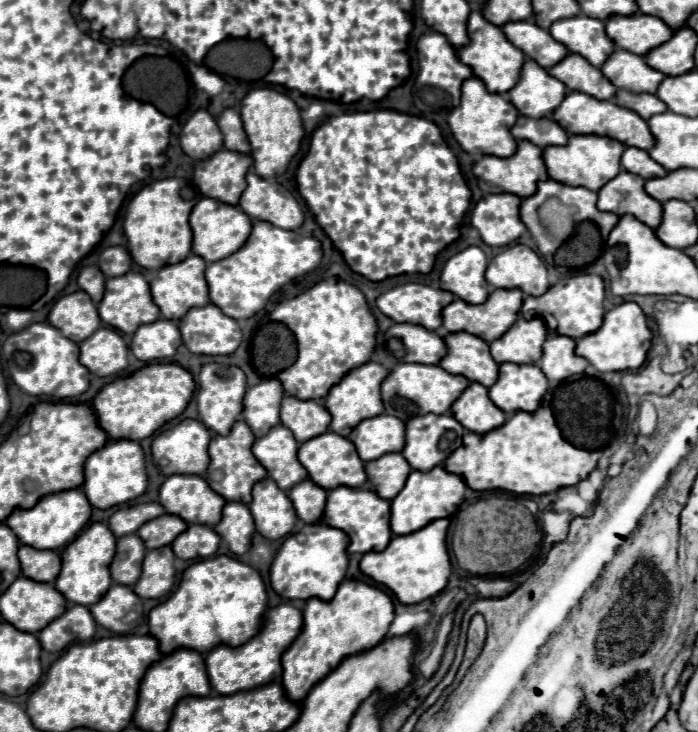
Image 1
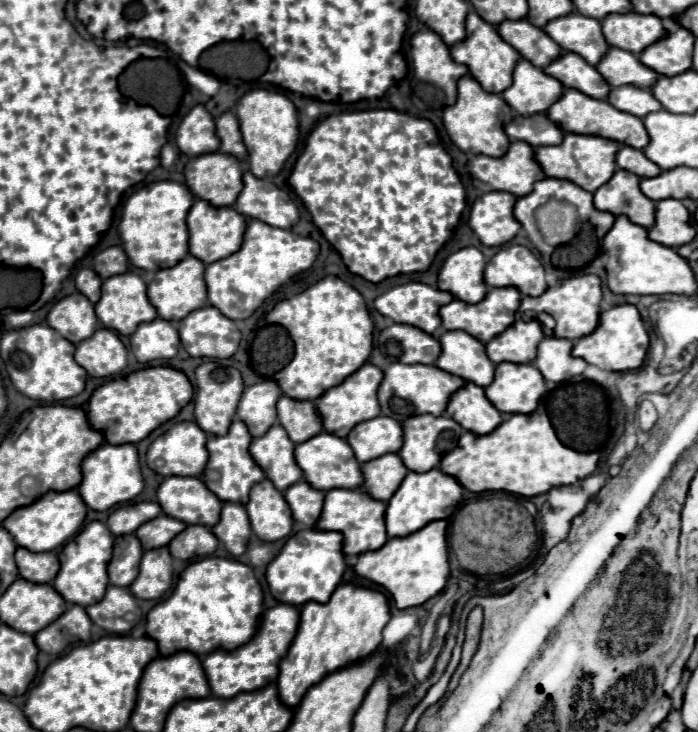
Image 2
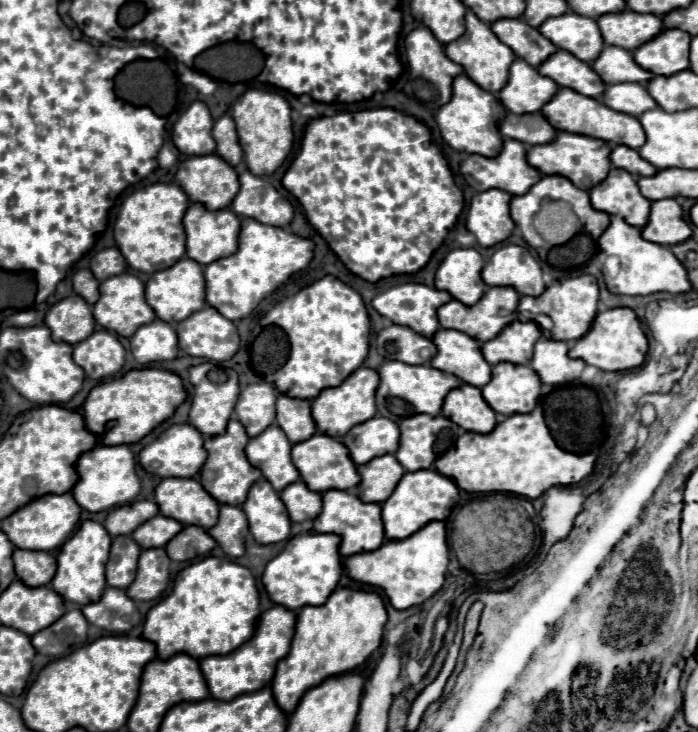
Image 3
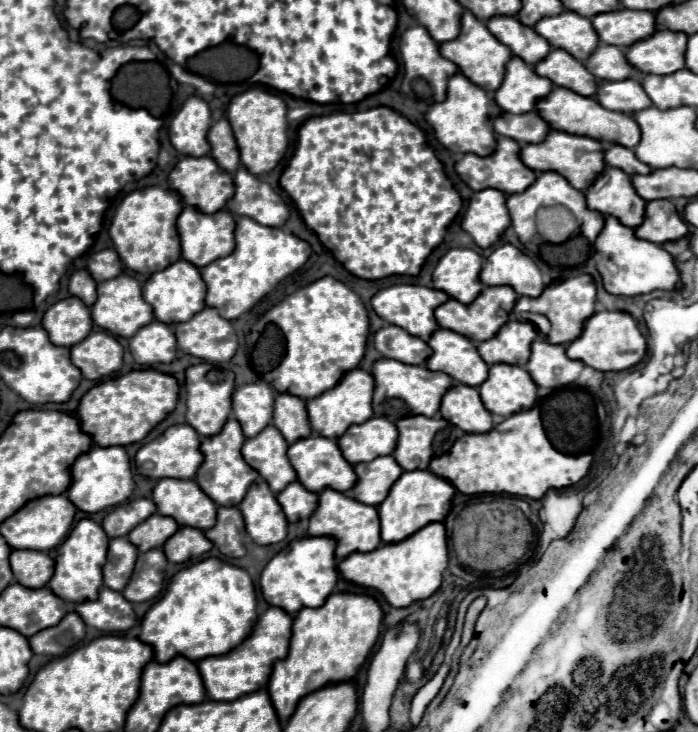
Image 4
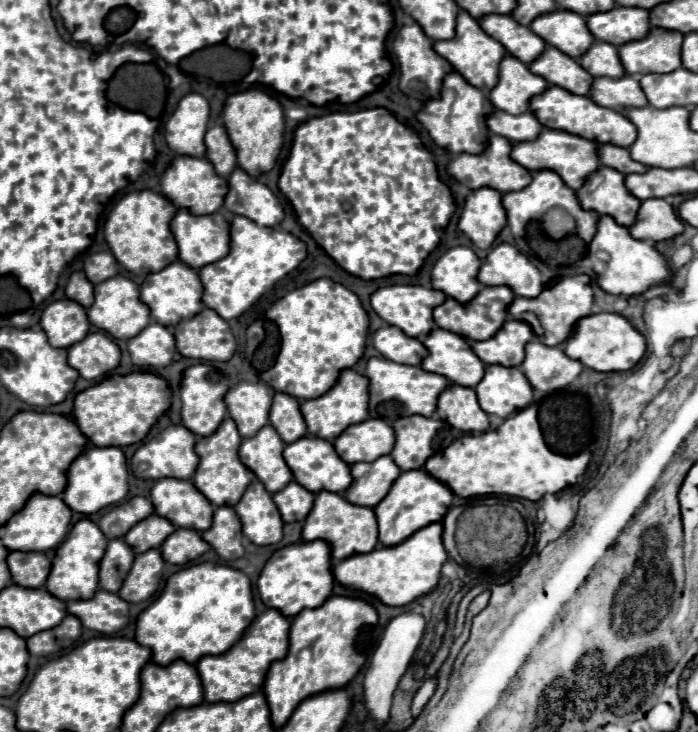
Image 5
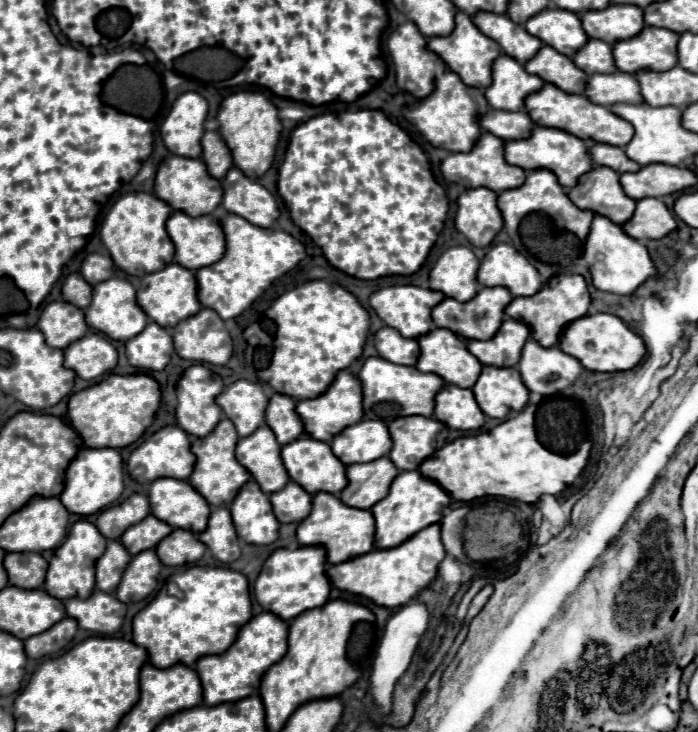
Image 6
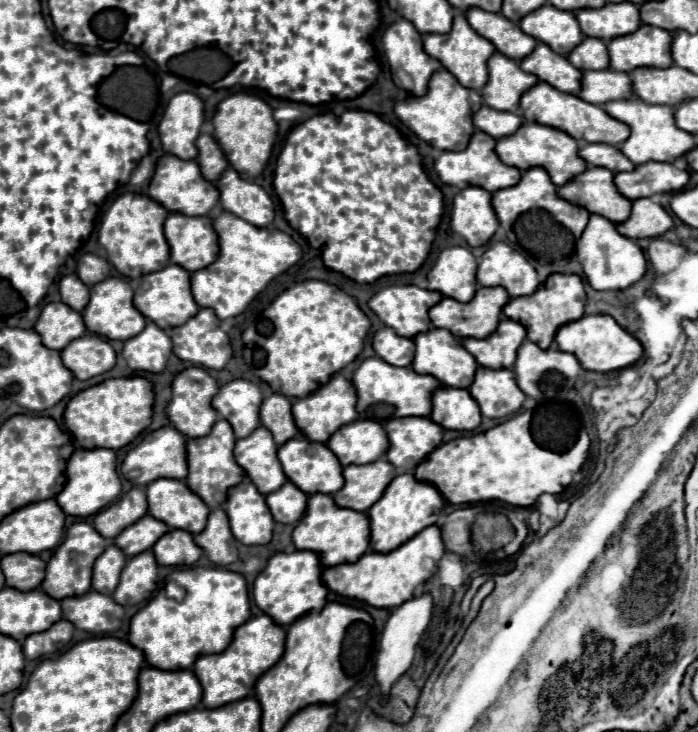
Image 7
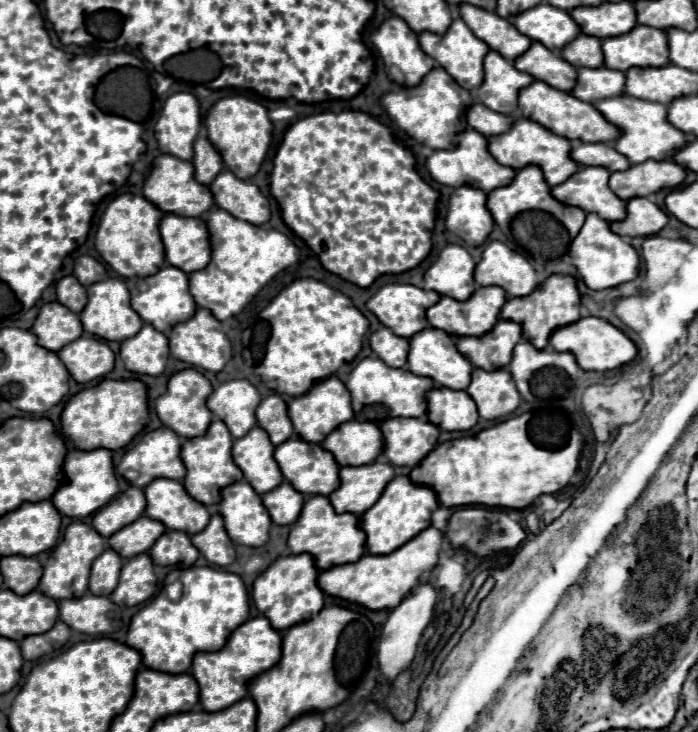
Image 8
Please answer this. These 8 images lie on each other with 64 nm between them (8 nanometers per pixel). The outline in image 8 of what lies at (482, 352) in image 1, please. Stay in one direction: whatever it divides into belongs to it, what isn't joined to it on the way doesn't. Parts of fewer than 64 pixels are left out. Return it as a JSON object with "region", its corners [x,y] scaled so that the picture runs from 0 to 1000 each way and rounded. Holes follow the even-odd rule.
{"region":[[[610,448],[607,454],[599,454],[587,462],[587,484],[585,484],[585,503],[599,514],[619,516],[628,527],[639,527],[648,533],[668,533],[673,525],[676,511],[676,495],[656,481],[648,459],[639,454],[630,454],[628,448]]]}

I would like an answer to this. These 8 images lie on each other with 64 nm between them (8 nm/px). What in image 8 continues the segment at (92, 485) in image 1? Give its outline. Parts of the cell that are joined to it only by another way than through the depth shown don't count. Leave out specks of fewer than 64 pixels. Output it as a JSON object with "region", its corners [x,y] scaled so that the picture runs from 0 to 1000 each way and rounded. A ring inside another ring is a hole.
{"region":[[[152,612],[140,615],[100,615],[95,628],[92,628],[92,648],[95,658],[80,669],[74,678],[77,691],[86,697],[86,702],[100,705],[100,708],[123,708],[152,691],[166,675],[169,675],[169,656],[163,648],[163,634],[160,634],[160,620]]]}

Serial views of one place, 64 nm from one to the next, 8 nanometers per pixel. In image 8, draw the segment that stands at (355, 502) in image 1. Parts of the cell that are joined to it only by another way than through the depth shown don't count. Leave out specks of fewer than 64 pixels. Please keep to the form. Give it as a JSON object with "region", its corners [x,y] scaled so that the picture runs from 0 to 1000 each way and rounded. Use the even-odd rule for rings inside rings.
{"region":[[[444,678],[433,694],[430,708],[424,710],[424,719],[415,724],[413,746],[418,749],[418,757],[447,757],[453,773],[458,779],[470,779],[484,770],[516,765],[516,760],[521,757],[521,724],[516,721],[513,705],[504,705],[501,699],[484,702],[476,694],[470,678]]]}

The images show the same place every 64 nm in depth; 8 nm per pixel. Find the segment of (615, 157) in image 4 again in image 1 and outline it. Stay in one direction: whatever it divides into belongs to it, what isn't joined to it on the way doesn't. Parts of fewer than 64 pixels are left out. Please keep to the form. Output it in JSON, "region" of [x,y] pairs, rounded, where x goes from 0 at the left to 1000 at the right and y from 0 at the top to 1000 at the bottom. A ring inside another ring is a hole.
{"region":[[[897,202],[894,205],[891,230],[905,238],[914,238],[926,246],[954,240],[954,232],[943,221],[937,221],[926,205],[917,205],[917,202]]]}

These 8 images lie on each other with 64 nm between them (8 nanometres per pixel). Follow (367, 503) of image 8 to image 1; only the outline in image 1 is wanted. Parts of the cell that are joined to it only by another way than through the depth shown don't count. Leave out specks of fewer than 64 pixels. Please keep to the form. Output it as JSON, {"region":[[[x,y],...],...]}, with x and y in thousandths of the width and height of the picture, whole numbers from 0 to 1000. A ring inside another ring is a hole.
{"region":[[[550,620],[542,628],[524,631],[524,648],[533,669],[553,683],[562,683],[562,678],[579,667],[579,656],[585,656],[587,642],[587,634],[573,620]]]}

